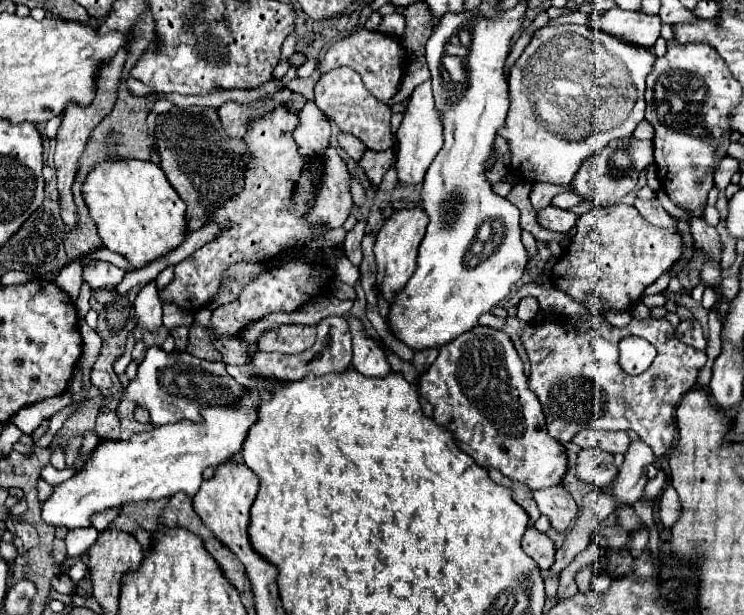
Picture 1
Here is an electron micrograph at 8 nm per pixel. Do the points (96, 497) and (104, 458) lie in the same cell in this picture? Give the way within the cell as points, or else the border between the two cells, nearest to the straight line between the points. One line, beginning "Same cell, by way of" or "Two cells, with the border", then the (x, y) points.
Same cell, by way of (102, 479)

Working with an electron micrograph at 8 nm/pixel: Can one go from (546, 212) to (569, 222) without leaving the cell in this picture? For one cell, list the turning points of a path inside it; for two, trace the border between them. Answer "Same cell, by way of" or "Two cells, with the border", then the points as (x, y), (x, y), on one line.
Same cell, by way of (559, 214)

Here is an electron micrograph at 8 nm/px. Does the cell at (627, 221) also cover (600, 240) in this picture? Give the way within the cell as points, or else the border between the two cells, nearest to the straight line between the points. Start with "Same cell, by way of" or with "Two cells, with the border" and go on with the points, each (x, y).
Same cell, by way of (605, 234)

